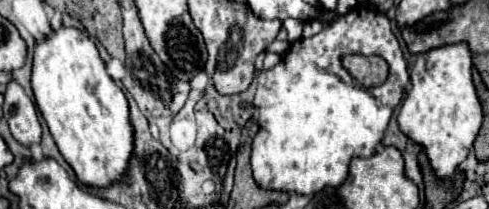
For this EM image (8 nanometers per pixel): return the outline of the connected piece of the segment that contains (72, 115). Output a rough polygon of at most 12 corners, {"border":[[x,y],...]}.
{"border":[[73,27],[33,53],[37,107],[83,185],[129,177],[125,93]]}

